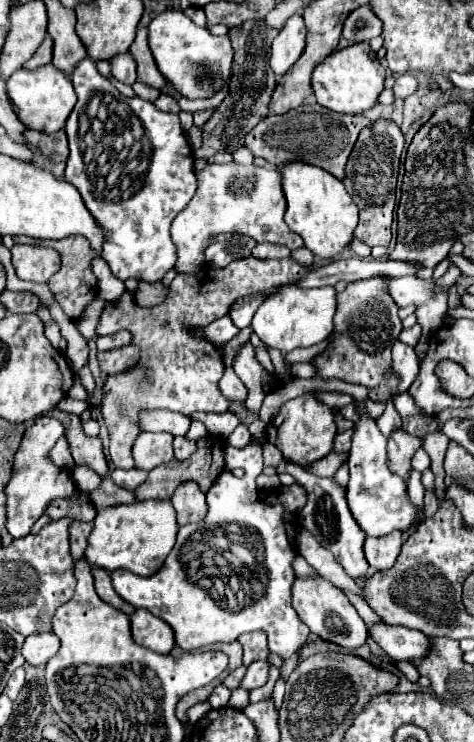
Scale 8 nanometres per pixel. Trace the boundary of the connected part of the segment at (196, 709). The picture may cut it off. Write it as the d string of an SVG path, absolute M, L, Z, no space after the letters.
M205 700L205 702L199 702L199 704L195 704L189 712L187 712L187 716L189 716L189 720L195 724L195 722L199 722L207 712L211 710L211 704Z

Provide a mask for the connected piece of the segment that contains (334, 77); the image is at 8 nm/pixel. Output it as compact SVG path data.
M367 42L347 46L343 50L335 50L325 62L321 62L311 78L313 94L317 104L339 112L339 114L363 114L365 110L377 104L379 94L383 92L385 82L385 68L377 62L375 52Z

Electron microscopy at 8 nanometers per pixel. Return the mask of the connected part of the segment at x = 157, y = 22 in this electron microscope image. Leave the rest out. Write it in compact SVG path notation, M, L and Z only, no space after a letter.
M167 10L149 24L149 48L165 80L187 100L215 96L231 78L233 48L229 35L213 36L207 28L193 24L179 10Z

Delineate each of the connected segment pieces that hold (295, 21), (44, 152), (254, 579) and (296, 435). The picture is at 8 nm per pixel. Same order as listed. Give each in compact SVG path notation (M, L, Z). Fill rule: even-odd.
M301 14L287 20L285 28L277 34L271 46L271 68L277 76L283 76L303 54L307 30Z
M25 130L23 138L27 138L27 146L33 152L31 164L55 174L55 178L61 178L65 172L65 160L69 156L65 130L59 130L55 134Z
M261 468L255 472L245 472L243 478L235 477L231 471L224 470L207 492L207 504L209 512L203 522L199 524L187 524L179 528L177 534L177 544L167 556L163 568L149 576L141 578L131 574L129 570L115 570L111 572L115 592L135 608L145 608L157 618L165 620L173 632L175 632L175 642L183 650L197 650L211 646L215 642L231 642L231 638L239 638L245 632L253 630L263 630L269 640L271 652L281 654L283 658L293 656L309 636L307 626L299 620L297 612L291 606L291 586L295 582L295 572L293 572L293 558L297 556L297 544L293 542L289 534L289 524L293 520L291 512L287 512L277 496L277 492L261 492L255 486L255 478L259 476ZM245 574L245 604L241 604L239 610L231 610L225 598L227 582L231 576L243 576Z
M307 392L303 396L283 402L279 408L279 414L267 426L267 440L283 452L285 460L295 462L299 466L307 466L307 464L327 456L333 448L335 434L337 434L335 412L329 406L325 406L323 402L319 402L315 392Z

